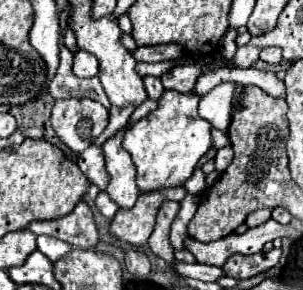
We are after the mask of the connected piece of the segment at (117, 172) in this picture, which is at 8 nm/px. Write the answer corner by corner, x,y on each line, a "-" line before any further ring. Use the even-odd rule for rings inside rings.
124,130
116,132
114,138
110,138
106,144
102,144
106,172
110,176
110,182
104,192
120,208
132,208
136,198
140,196
140,190
136,186
136,170
134,170
132,158
122,148
122,138
124,138

